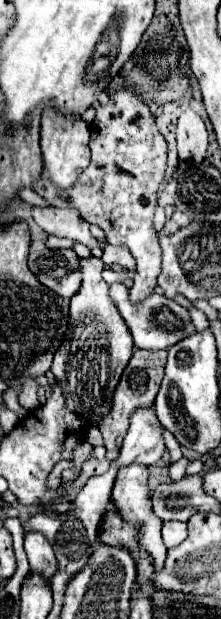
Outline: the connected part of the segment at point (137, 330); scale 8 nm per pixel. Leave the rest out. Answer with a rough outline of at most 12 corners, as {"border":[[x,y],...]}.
{"border":[[110,284],[134,346],[164,350],[196,332],[188,310],[152,292]]}

